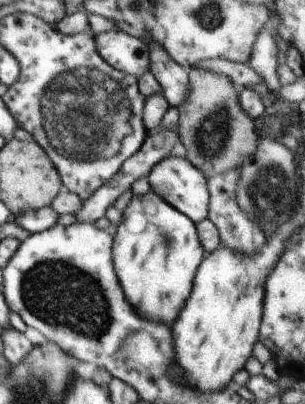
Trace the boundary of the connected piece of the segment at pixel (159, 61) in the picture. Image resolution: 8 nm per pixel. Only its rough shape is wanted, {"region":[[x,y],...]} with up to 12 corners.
{"region":[[157,41],[149,48],[149,73],[170,107],[189,93],[188,70]]}

